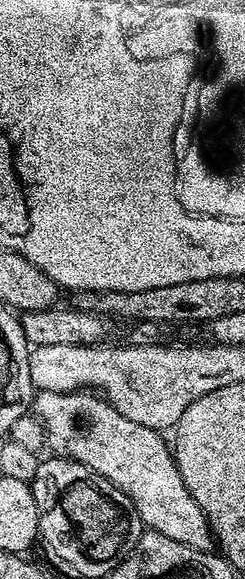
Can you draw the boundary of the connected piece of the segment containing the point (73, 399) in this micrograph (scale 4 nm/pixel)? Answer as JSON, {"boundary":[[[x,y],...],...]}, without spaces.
{"boundary":[[[83,389],[72,392],[40,391],[34,399],[34,414],[44,426],[46,447],[53,456],[62,459],[73,459],[106,477],[134,505],[141,524],[147,530],[157,531],[166,537],[174,537],[174,541],[182,541],[199,551],[212,551],[214,532],[208,525],[204,510],[194,501],[194,497],[184,488],[180,470],[176,468],[173,452],[164,444],[165,437],[159,430],[140,425],[137,421],[124,417],[114,409],[107,399],[91,390]]]}

